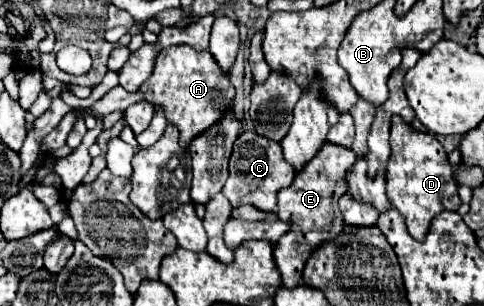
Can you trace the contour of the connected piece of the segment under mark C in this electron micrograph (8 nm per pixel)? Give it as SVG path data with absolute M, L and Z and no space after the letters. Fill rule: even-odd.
M244 131L234 141L234 151L230 157L230 177L224 183L222 193L228 197L232 207L240 205L254 205L262 211L276 211L276 193L282 187L288 187L294 179L296 171L286 163L282 155L280 143L274 143L256 131Z

